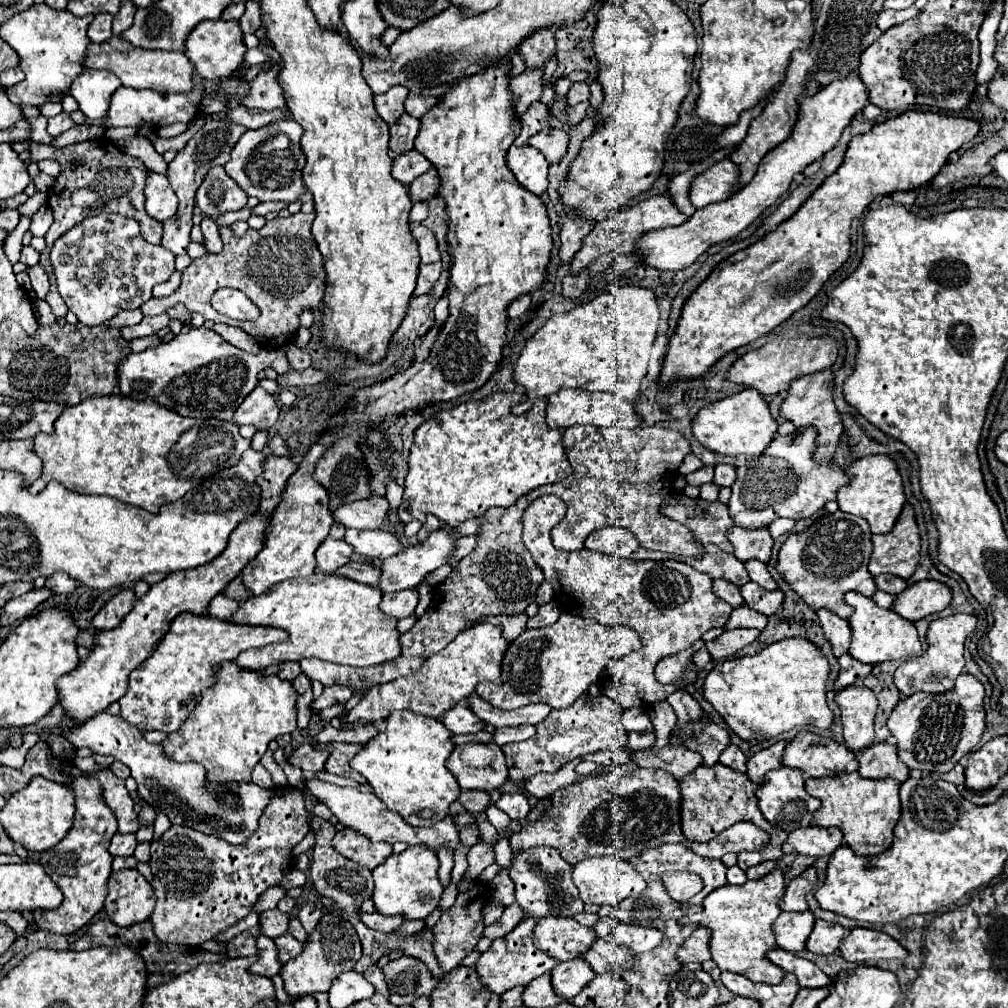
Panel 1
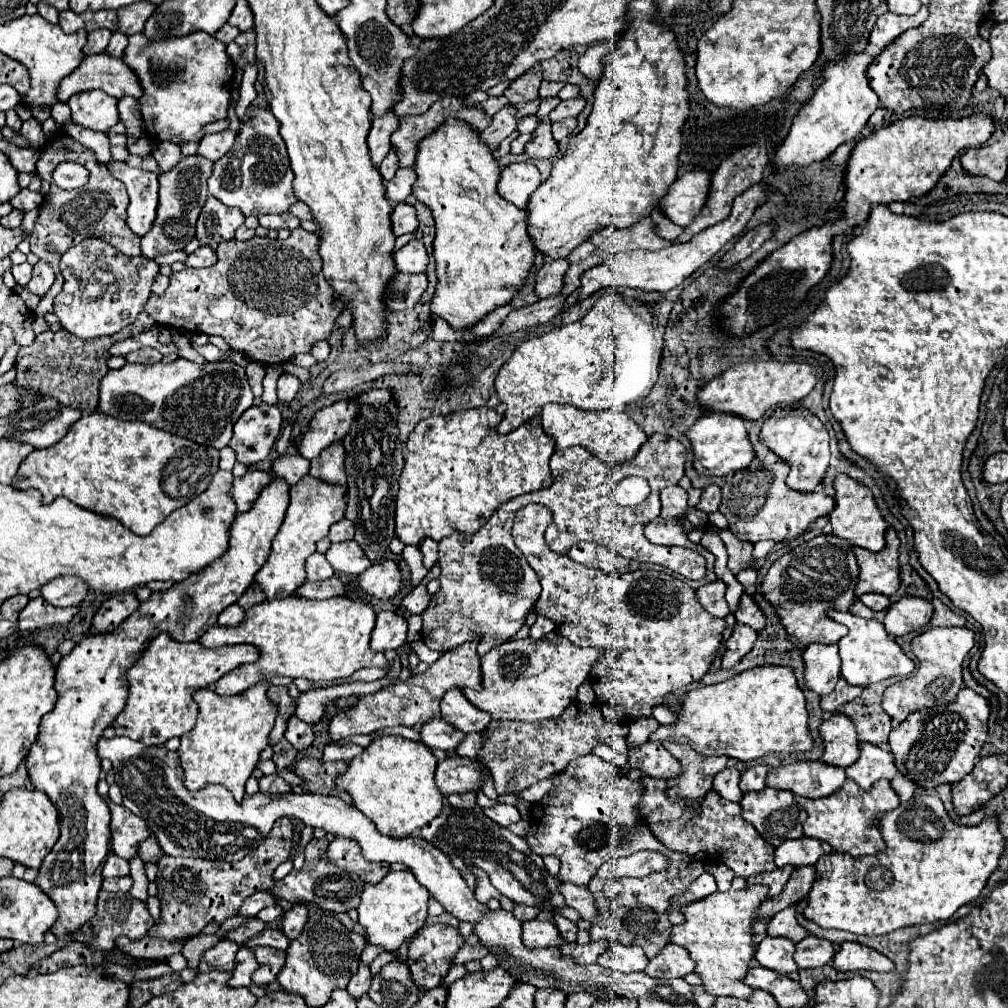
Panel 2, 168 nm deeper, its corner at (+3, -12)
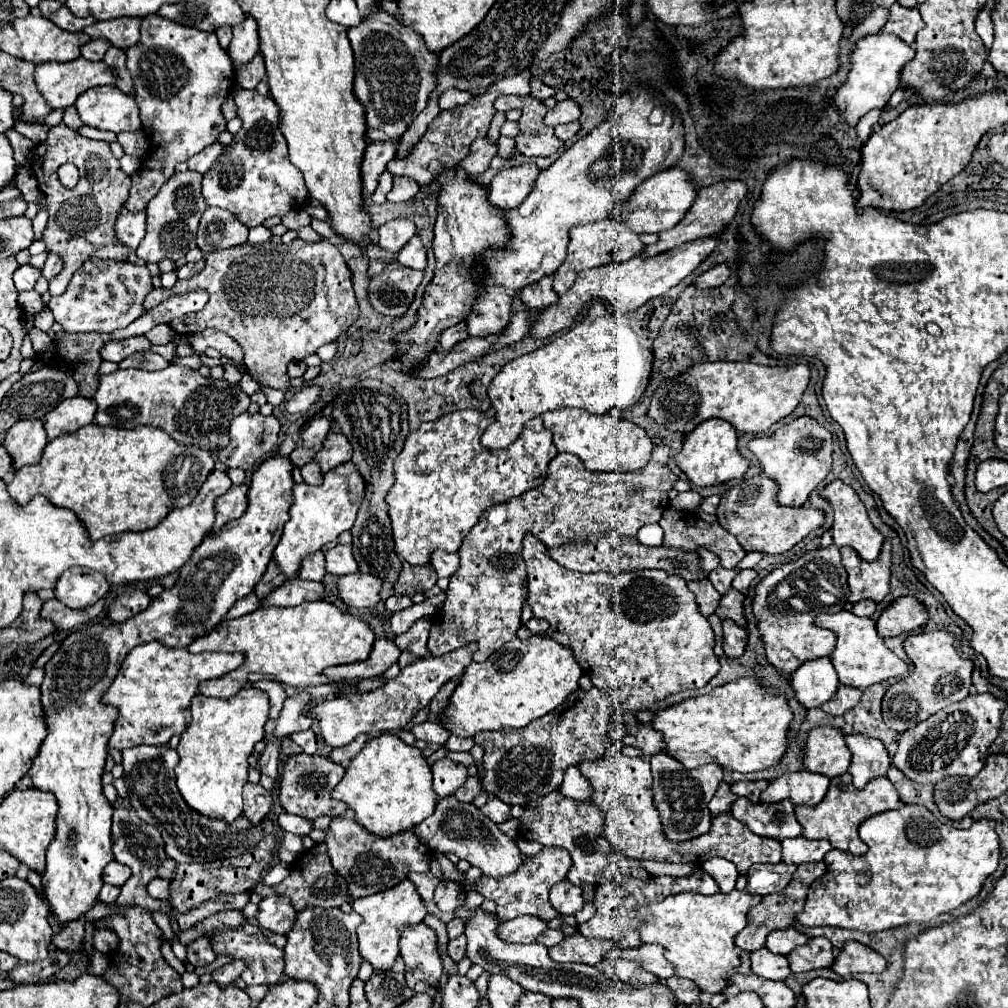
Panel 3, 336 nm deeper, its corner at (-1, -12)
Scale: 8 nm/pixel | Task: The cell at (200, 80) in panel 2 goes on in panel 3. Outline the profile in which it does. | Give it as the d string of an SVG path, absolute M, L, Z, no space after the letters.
M161 15L145 17L139 31L141 39L125 49L127 69L133 79L143 129L155 131L157 157L141 163L131 175L131 193L123 205L129 213L147 207L161 185L173 175L175 163L187 161L191 155L217 141L227 125L221 115L221 103L229 87L235 85L233 63L227 51L221 49L215 33L185 27Z

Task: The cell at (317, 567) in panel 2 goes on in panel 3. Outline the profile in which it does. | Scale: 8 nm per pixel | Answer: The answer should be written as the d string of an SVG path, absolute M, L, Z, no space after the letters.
M315 551L315 553L307 555L307 557L301 561L301 567L299 567L299 573L297 573L299 579L321 581L323 575L325 575L325 557L323 557L321 551Z

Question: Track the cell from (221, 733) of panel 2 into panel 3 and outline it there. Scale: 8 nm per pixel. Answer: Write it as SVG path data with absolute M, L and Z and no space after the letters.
M253 687L241 689L229 699L211 699L197 693L189 711L191 721L175 749L179 753L175 767L179 793L193 811L211 819L223 819L229 825L243 811L241 791L247 783L247 757L253 753L253 745L263 739L263 725L269 719L269 699Z

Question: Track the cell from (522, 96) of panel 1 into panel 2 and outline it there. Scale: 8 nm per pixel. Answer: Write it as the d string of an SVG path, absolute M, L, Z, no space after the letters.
M505 105L495 113L491 125L485 131L481 131L481 139L487 141L489 147L497 149L499 143L505 137L509 137L515 129L517 129L517 109L513 105Z

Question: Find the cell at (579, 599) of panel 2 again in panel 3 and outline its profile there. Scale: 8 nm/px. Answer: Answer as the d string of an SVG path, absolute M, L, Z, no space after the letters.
M525 535L521 557L527 565L529 579L529 605L535 617L549 621L547 635L569 647L583 673L587 673L599 689L619 689L623 693L623 707L619 711L639 713L667 695L701 689L719 671L719 659L713 653L713 629L701 613L697 613L695 597L687 589L685 581L677 575L669 575L659 569L629 571L629 573L577 573L565 571L551 557L545 557L545 545L533 535Z

